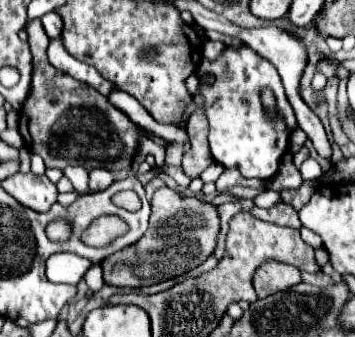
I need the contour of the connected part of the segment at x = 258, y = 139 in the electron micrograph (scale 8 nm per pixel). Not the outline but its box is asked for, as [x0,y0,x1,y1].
[198,46,296,180]

